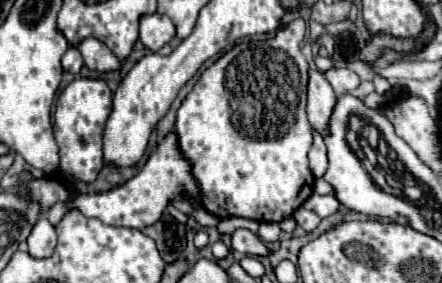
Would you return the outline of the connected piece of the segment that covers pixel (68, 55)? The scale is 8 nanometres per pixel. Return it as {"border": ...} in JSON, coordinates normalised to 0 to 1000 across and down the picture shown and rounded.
{"border":[[[158,166],[149,187],[145,187],[145,201],[140,201],[140,237],[145,237],[145,251],[158,251],[158,258],[167,258],[167,265],[176,265],[181,258],[181,244],[186,244],[186,194],[181,194],[181,180],[172,173],[172,166]]]}

